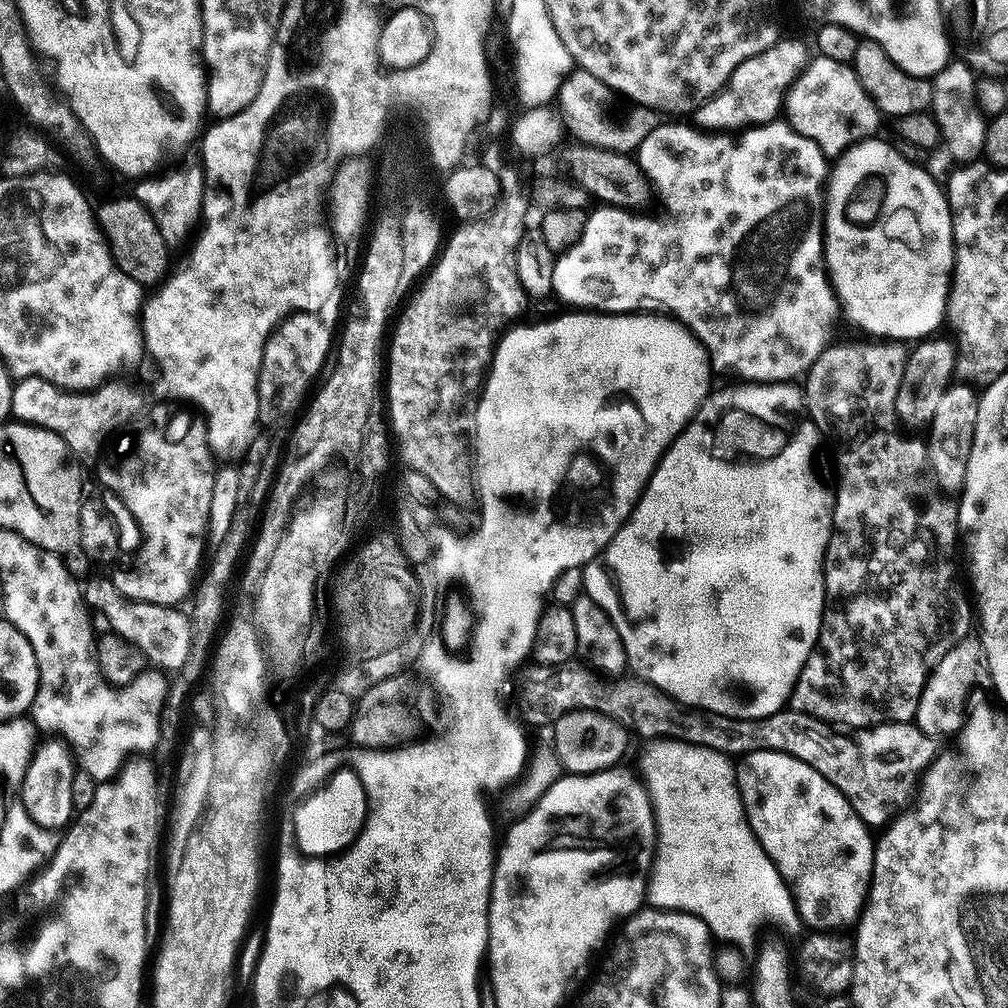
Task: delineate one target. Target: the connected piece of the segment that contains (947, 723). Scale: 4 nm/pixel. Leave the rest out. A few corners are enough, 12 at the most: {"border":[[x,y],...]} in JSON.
{"border":[[979,638],[960,640],[928,675],[915,725],[943,738],[963,729],[968,695],[987,685]]}

